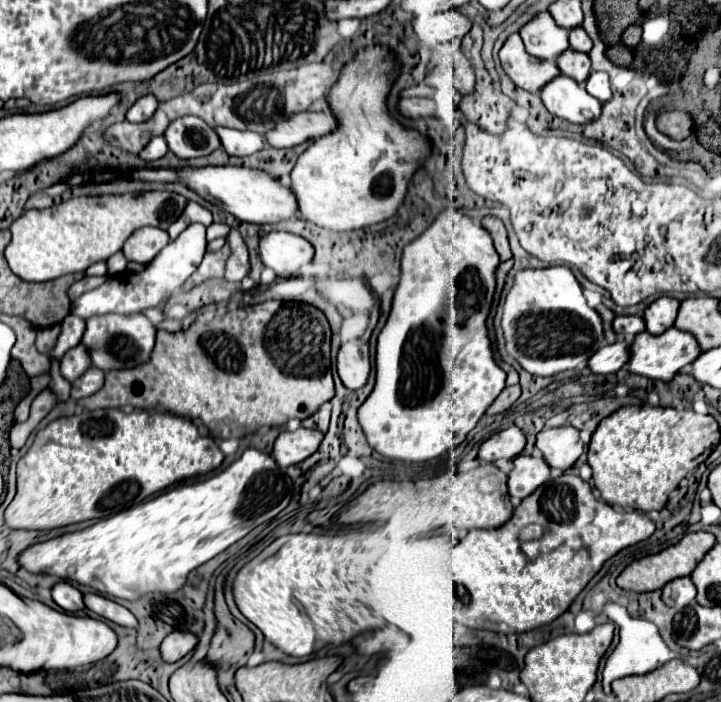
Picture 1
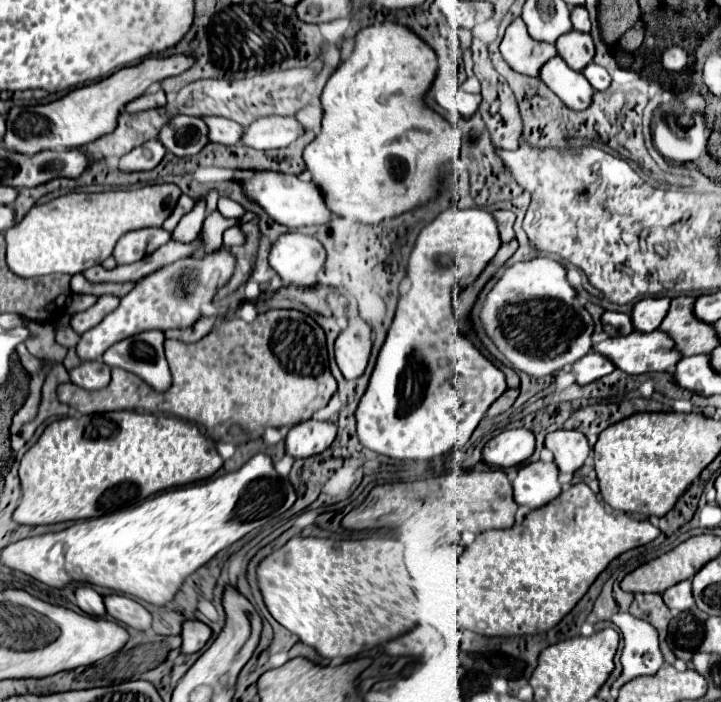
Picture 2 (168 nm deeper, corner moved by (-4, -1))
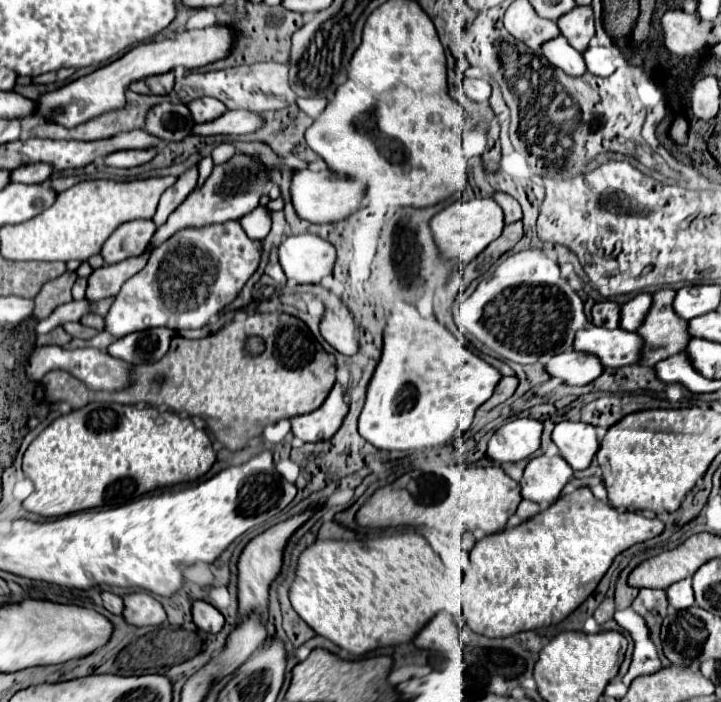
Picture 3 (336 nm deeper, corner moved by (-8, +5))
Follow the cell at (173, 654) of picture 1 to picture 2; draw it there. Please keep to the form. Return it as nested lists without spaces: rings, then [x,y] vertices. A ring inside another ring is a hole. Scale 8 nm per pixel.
[[[190,619],[184,623],[184,629],[182,629],[182,653],[196,653],[200,651],[208,639],[212,637],[212,629],[198,621],[198,619]]]

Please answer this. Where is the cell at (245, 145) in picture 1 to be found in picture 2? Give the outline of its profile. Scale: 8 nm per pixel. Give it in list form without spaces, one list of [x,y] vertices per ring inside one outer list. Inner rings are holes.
[[[202,117],[202,121],[208,125],[208,139],[212,143],[224,143],[224,145],[238,145],[242,127],[236,121],[230,121],[226,117]]]

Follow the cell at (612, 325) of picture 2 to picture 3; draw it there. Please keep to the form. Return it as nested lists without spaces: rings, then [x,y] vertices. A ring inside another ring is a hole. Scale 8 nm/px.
[[[600,301],[592,307],[592,323],[606,327],[606,329],[618,329],[620,327],[620,305],[614,301]]]

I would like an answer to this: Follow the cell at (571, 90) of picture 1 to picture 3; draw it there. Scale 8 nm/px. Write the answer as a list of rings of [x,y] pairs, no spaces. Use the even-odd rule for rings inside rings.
[[[562,35],[544,43],[542,53],[550,61],[550,65],[562,69],[570,77],[582,77],[586,73],[586,63],[582,59],[582,53],[570,47]]]

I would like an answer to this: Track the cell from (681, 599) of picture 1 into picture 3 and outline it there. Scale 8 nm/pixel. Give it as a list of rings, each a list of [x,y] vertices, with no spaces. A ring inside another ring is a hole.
[[[692,579],[678,581],[676,585],[670,585],[668,591],[668,603],[674,609],[688,609],[694,605],[694,591],[692,591]]]

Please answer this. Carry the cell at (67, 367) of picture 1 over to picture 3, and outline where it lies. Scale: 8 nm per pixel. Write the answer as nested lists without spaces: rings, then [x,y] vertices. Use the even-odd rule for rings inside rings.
[[[228,221],[202,229],[184,229],[176,233],[150,253],[150,259],[140,273],[124,283],[108,315],[104,317],[104,331],[108,331],[114,339],[120,339],[132,331],[144,331],[152,327],[168,327],[174,331],[204,327],[212,315],[216,315],[236,299],[248,277],[256,271],[260,263],[260,249],[260,241],[248,239],[238,221]]]

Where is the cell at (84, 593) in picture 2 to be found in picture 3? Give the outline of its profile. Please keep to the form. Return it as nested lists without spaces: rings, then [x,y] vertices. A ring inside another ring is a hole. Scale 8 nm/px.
[[[102,591],[102,603],[104,603],[104,609],[108,609],[110,613],[114,615],[120,615],[124,605],[122,605],[122,599],[110,591]]]

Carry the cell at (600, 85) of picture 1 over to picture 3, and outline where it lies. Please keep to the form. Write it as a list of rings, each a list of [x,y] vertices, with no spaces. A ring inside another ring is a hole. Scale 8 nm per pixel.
[[[588,47],[584,55],[586,67],[592,75],[596,77],[608,77],[614,73],[614,63],[612,63],[612,51],[606,47]]]

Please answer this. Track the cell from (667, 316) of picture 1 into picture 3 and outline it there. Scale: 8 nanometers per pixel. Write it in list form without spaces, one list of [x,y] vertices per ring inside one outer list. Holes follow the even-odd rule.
[[[638,293],[628,303],[624,303],[622,305],[620,327],[628,329],[628,331],[640,329],[640,325],[644,323],[644,317],[648,313],[648,309],[652,307],[652,297],[654,297],[652,293]]]

